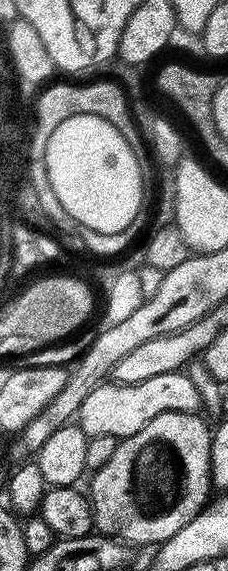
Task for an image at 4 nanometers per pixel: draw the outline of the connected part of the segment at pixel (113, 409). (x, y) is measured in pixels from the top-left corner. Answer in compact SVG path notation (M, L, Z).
M185 372L165 373L164 375L152 375L152 379L144 379L144 383L103 383L97 385L84 399L76 414L76 421L83 432L90 437L96 435L112 435L119 439L136 435L140 427L144 427L156 415L176 411L180 415L193 413L201 406L200 395L196 387Z

